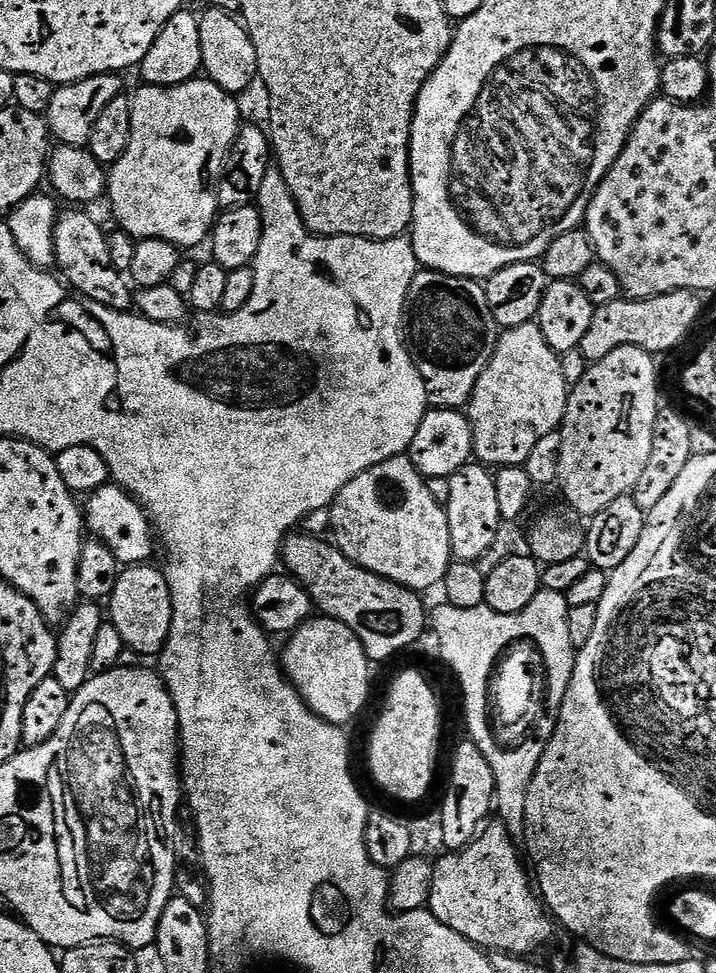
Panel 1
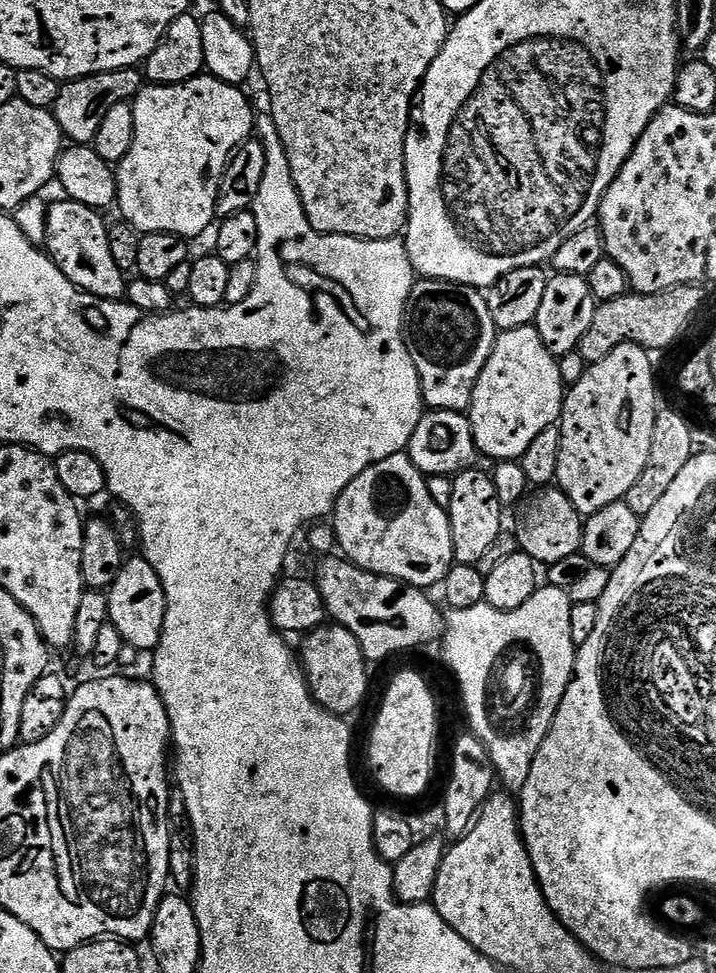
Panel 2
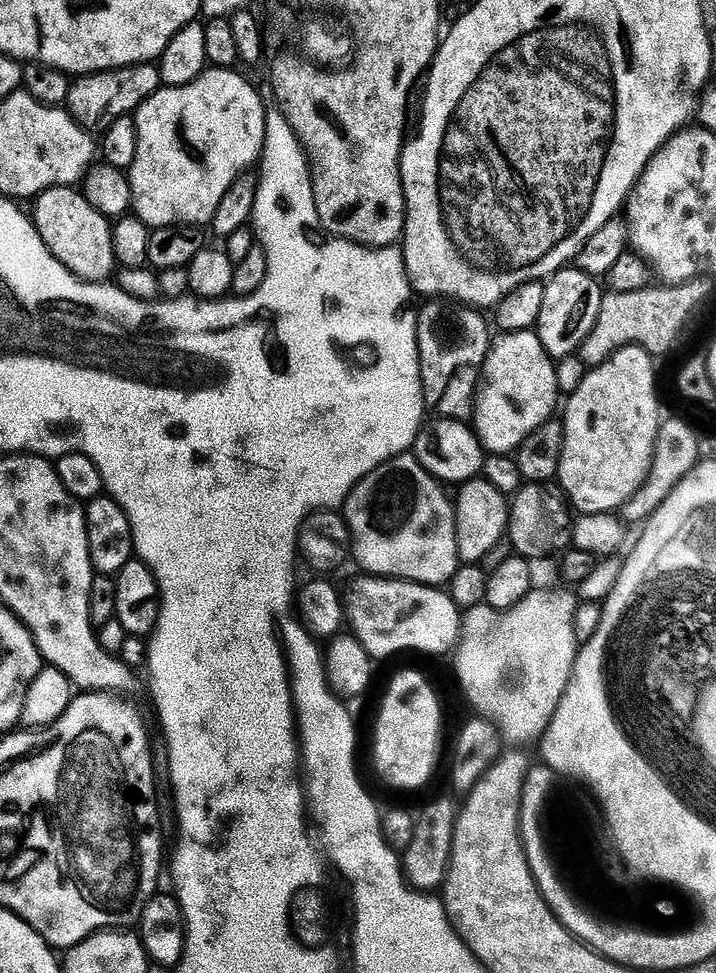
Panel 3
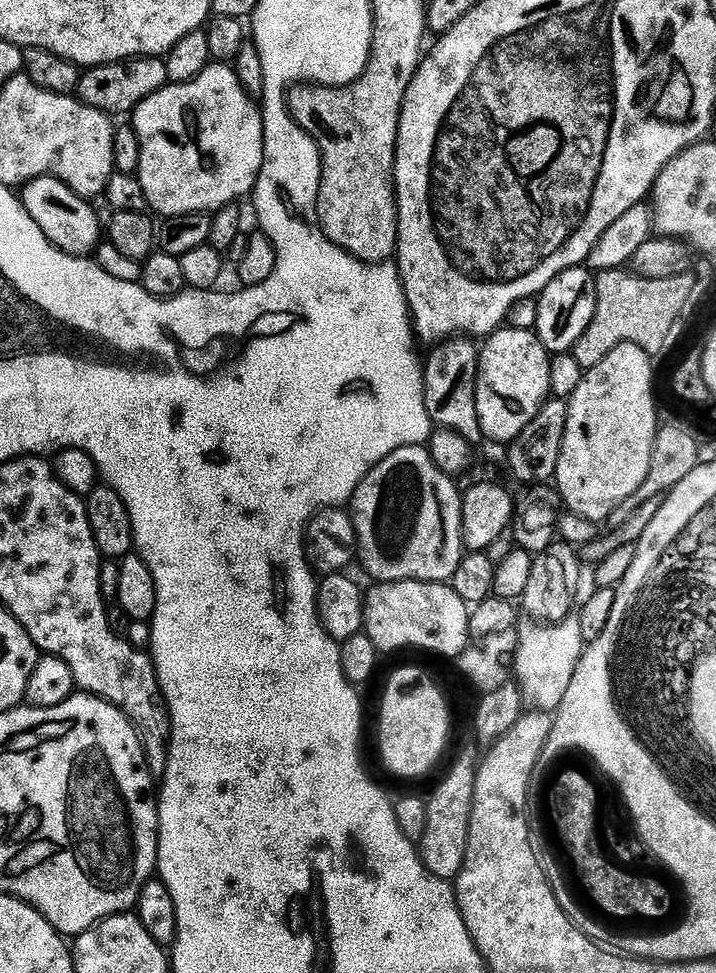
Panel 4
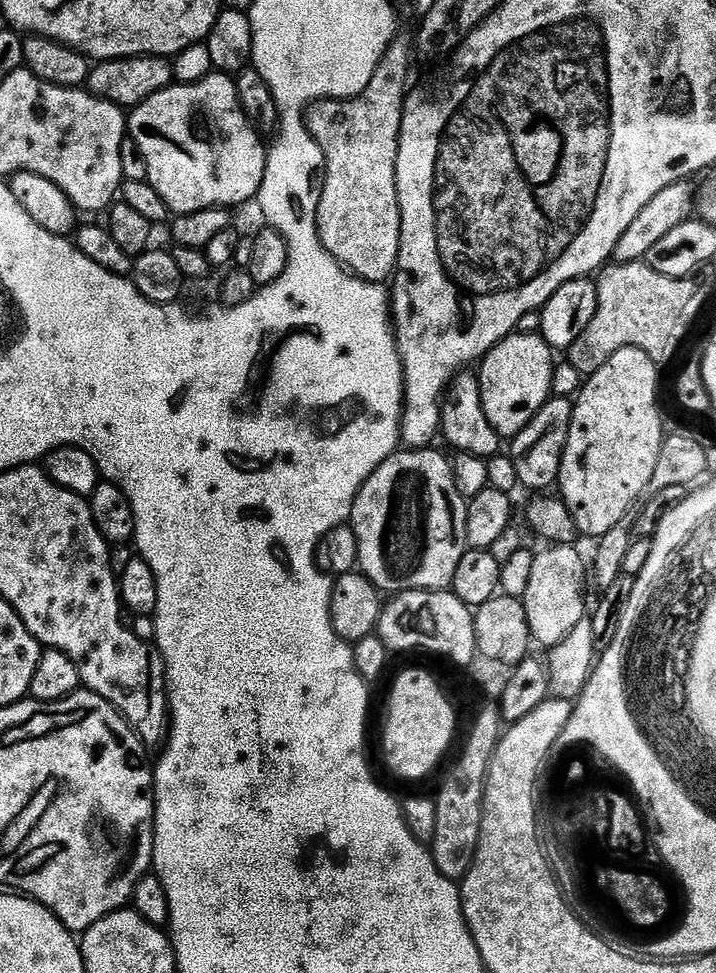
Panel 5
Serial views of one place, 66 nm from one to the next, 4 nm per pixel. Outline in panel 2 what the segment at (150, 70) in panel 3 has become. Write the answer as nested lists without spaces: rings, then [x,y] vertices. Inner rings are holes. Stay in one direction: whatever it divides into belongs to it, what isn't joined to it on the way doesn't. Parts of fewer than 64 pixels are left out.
[[[139,67],[122,70],[106,70],[102,74],[90,74],[77,80],[69,80],[61,87],[54,115],[65,137],[76,142],[92,142],[98,134],[102,120],[118,103],[135,101],[146,84],[146,76]]]

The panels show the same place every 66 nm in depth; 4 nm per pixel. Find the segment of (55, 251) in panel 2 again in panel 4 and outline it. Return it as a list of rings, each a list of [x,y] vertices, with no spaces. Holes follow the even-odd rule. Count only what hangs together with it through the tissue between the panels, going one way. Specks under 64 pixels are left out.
[[[53,176],[34,178],[19,189],[20,203],[24,205],[26,214],[38,222],[38,230],[46,234],[46,238],[58,250],[71,256],[91,257],[102,243],[102,220],[92,209],[89,201],[83,200],[66,182]]]

